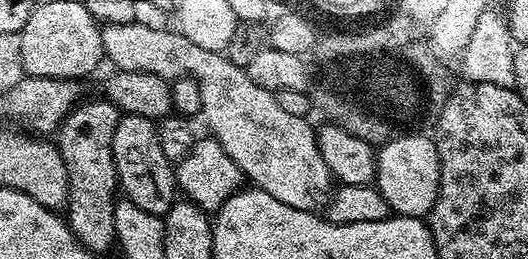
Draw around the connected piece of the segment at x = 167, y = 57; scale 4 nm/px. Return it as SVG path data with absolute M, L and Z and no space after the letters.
M108 22L102 27L103 52L108 63L115 65L116 71L132 70L133 72L145 72L158 78L174 80L177 78L193 78L201 88L201 118L207 121L210 133L233 156L237 168L248 179L251 178L256 187L269 196L277 196L281 204L289 204L298 210L318 211L331 197L333 179L329 170L329 164L325 164L325 156L321 156L319 139L316 127L310 126L310 121L301 116L293 116L281 109L277 104L272 91L261 88L249 80L246 69L233 64L227 59L226 53L205 52L205 48L197 48L193 40L189 40L183 34L174 29L158 30L157 28L145 28L136 22L121 24L120 22Z

